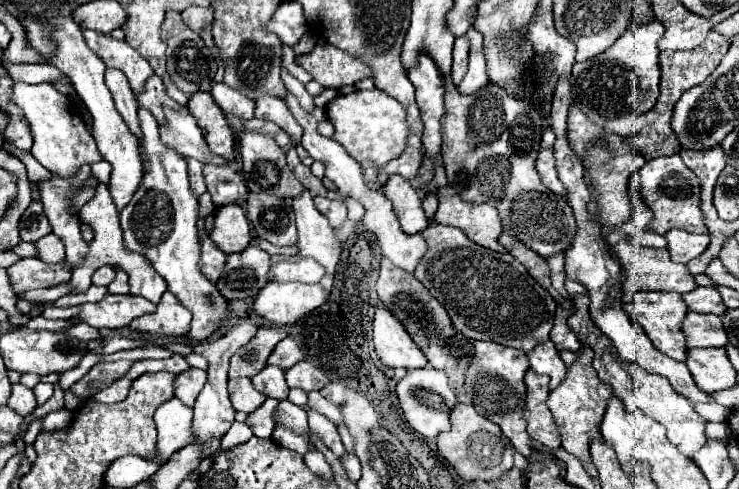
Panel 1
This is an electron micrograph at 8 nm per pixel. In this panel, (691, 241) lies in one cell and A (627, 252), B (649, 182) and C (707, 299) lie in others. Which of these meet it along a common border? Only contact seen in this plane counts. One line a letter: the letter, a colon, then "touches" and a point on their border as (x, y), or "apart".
A: touches (672, 259)
B: touches (685, 231)
C: apart

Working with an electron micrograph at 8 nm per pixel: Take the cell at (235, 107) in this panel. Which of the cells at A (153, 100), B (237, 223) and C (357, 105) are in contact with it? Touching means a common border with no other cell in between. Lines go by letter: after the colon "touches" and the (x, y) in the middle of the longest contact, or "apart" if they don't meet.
A: apart
B: apart
C: apart

